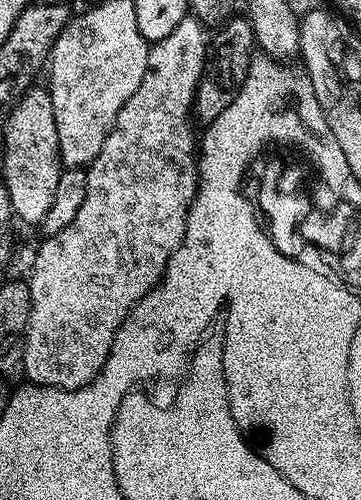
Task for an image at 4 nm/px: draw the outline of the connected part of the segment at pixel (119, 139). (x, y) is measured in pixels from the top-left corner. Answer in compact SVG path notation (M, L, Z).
M188 17L181 21L181 25L177 25L177 29L173 29L173 33L169 33L169 37L148 46L145 77L141 77L141 85L137 85L137 93L133 93L133 97L129 97L129 101L125 101L125 105L121 105L121 113L117 113L117 121L113 125L109 137L105 137L105 145L101 145L101 153L97 153L95 160L86 168L85 201L81 205L80 211L77 212L77 217L73 217L72 223L66 229L61 229L61 233L48 235L42 240L44 243L40 245L39 252L35 255L35 268L32 269L31 276L29 276L31 316L27 326L25 361L23 362L23 374L28 384L72 391L92 383L109 357L117 329L121 329L125 317L129 317L129 313L141 301L141 297L148 295L162 280L169 257L173 257L173 253L185 237L187 214L196 195L199 194L197 131L195 135L191 123L193 124L195 94L199 88L209 54L209 35L207 39L207 35L203 31L206 31L204 24L194 17Z

